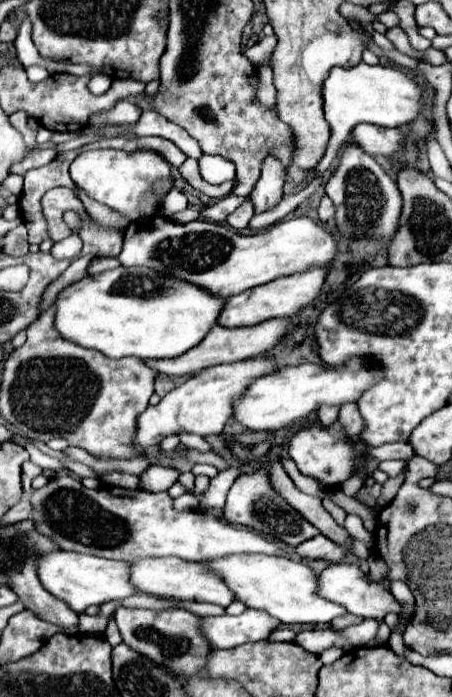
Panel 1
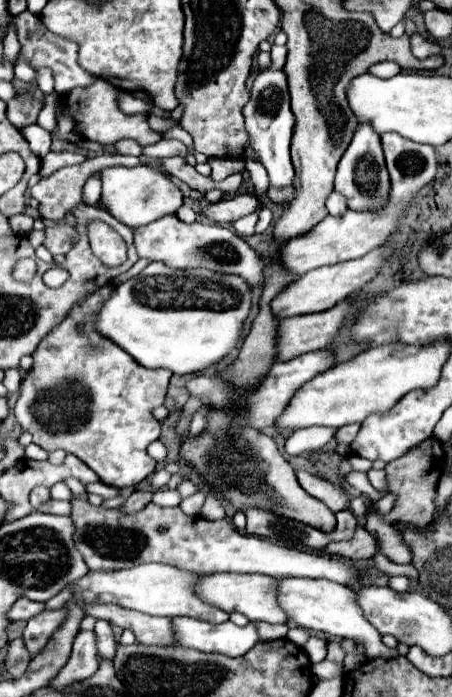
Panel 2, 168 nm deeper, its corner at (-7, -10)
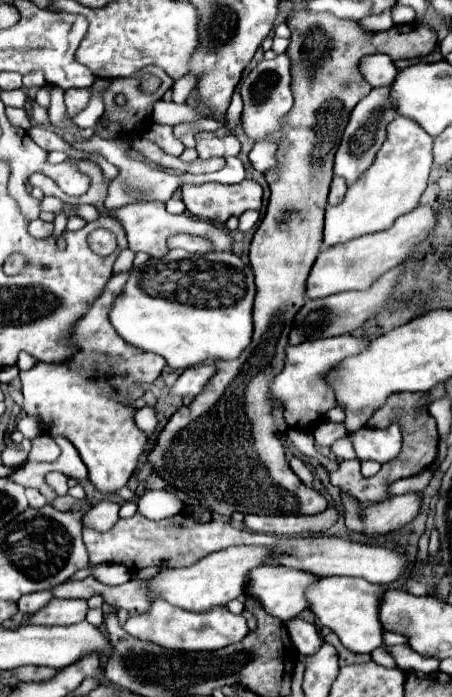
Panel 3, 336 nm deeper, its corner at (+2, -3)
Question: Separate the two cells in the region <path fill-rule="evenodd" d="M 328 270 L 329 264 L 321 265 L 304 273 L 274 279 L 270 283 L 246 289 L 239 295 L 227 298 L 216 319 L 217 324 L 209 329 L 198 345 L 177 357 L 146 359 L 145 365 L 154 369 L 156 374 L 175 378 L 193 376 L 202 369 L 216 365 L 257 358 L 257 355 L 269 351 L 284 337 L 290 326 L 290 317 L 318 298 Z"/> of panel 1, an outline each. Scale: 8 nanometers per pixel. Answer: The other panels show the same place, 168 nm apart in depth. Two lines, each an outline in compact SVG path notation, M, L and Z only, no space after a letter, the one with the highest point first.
M329 264L308 269L304 273L296 273L289 277L282 277L270 283L246 289L239 295L226 299L216 323L222 328L236 329L262 324L274 318L290 318L299 313L300 309L313 303L321 292L324 278L329 270Z
M274 318L264 321L262 324L236 329L222 328L222 326L216 324L209 329L207 335L202 338L202 341L198 342L198 345L186 351L186 353L164 359L146 359L144 363L150 369L154 369L156 374L164 374L172 378L193 376L202 369L215 367L216 365L257 358L257 355L269 351L274 345L277 345L280 338L284 337L289 326L289 318Z

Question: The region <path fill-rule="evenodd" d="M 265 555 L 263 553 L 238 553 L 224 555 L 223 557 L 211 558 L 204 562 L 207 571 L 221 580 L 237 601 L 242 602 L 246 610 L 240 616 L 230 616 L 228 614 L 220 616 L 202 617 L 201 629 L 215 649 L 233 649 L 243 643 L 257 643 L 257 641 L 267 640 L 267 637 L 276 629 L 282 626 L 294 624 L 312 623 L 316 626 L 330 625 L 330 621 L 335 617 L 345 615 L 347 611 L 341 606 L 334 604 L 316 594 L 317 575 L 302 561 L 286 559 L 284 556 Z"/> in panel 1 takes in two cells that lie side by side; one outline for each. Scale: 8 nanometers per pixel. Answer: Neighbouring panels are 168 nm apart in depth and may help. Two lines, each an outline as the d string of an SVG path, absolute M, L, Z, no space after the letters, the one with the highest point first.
M238 553L211 558L204 562L207 571L221 580L237 601L249 609L265 612L282 626L312 623L316 626L330 625L335 617L347 611L316 594L317 575L302 561L286 559L284 556L263 553Z
M247 608L240 616L202 617L200 627L215 649L233 649L243 643L267 640L282 624L265 612Z

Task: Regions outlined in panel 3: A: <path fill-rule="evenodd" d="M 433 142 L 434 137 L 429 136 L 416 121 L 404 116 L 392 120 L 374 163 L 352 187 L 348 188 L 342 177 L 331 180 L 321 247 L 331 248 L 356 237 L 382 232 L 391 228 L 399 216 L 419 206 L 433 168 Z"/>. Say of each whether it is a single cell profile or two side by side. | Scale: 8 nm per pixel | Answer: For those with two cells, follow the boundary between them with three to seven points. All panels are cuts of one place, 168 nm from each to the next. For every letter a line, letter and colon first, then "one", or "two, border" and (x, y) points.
A: two, border (348, 188), (345, 191), (344, 197), (338, 203), (327, 205)

